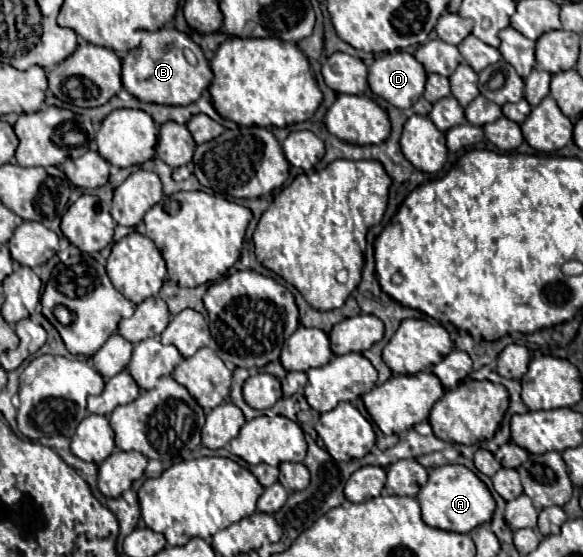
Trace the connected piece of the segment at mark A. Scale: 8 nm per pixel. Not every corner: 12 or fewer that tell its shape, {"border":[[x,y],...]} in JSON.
{"border":[[472,470],[428,472],[416,500],[428,526],[468,534],[496,502]]}

